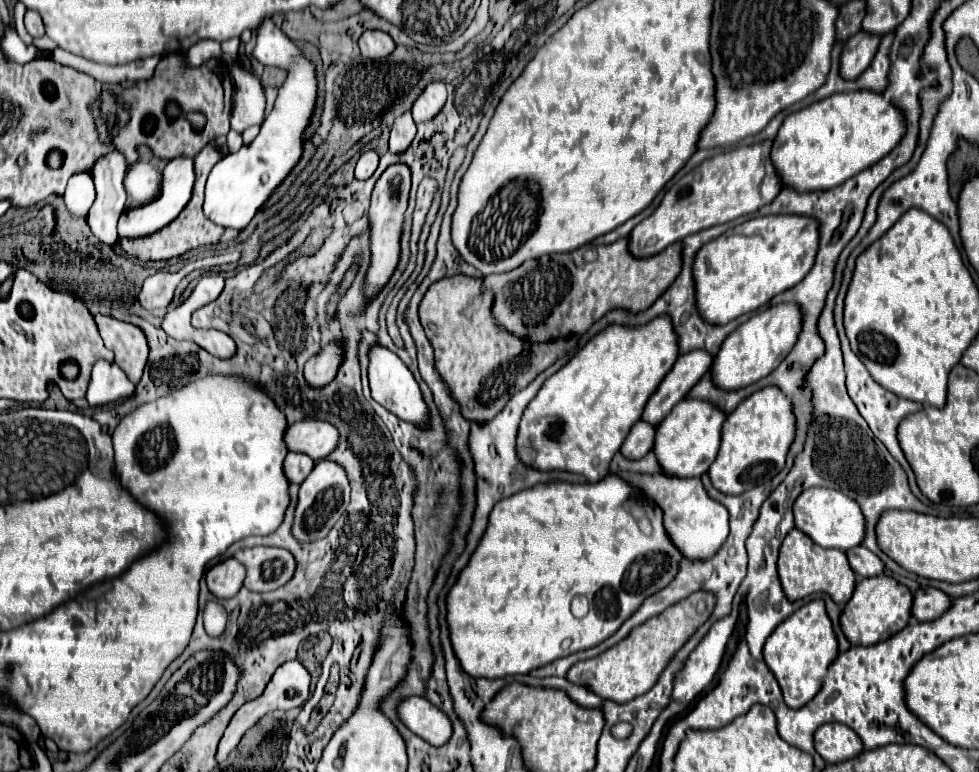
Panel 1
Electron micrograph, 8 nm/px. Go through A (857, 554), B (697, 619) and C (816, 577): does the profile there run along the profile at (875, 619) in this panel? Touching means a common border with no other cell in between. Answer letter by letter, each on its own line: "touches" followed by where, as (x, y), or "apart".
A: touches (871, 577)
B: apart
C: touches (852, 596)

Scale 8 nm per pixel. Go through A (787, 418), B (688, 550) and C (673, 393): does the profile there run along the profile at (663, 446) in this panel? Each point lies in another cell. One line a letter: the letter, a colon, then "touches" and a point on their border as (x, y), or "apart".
A: touches (720, 443)
B: touches (683, 477)
C: touches (671, 410)

